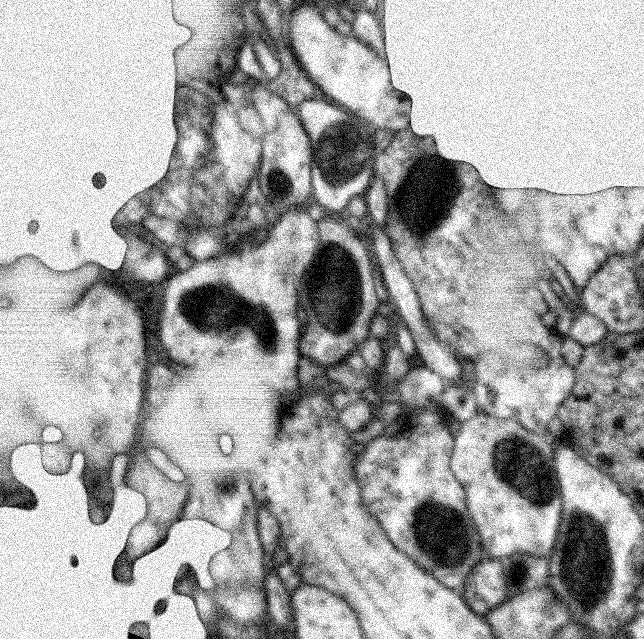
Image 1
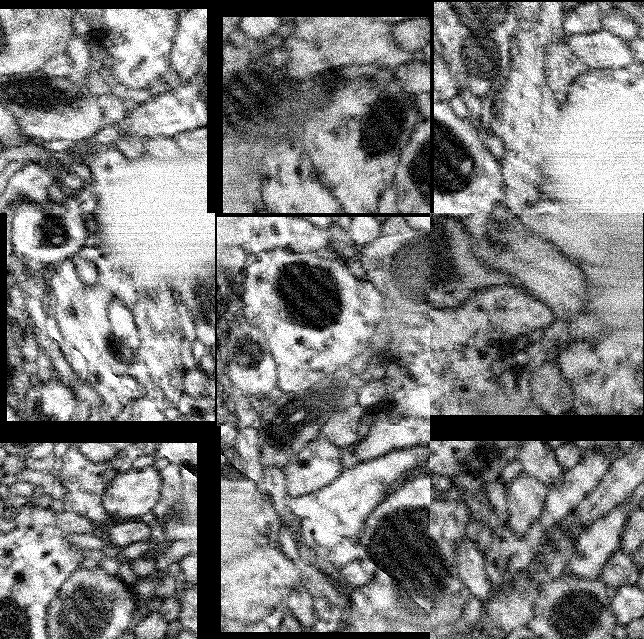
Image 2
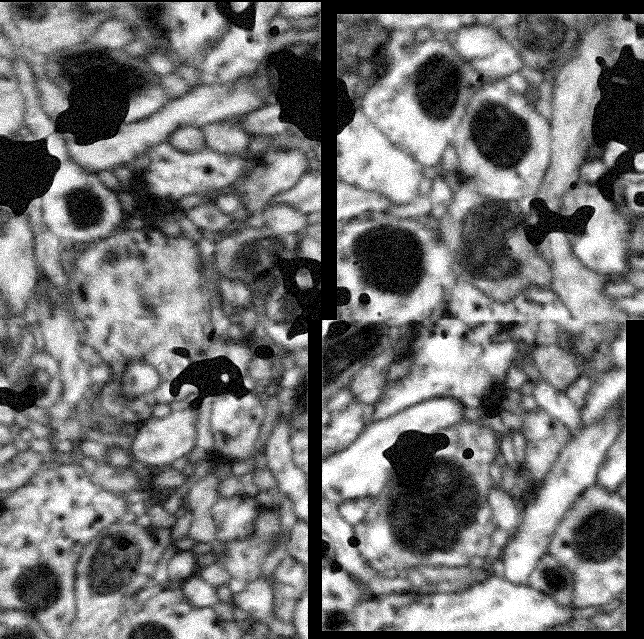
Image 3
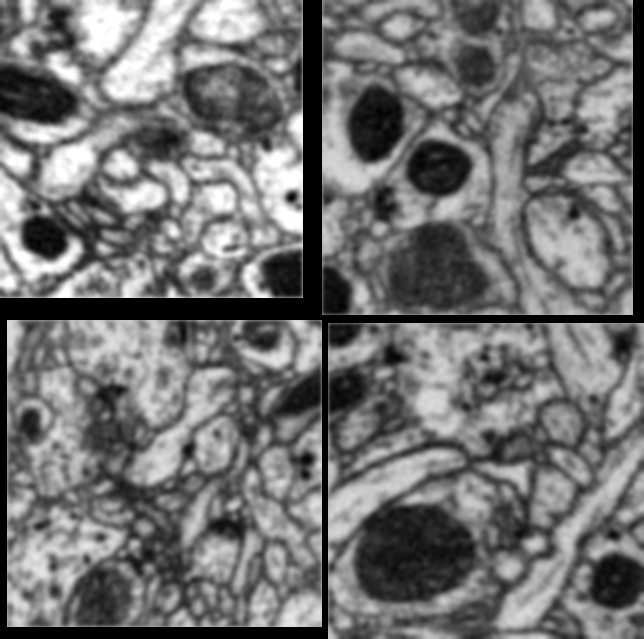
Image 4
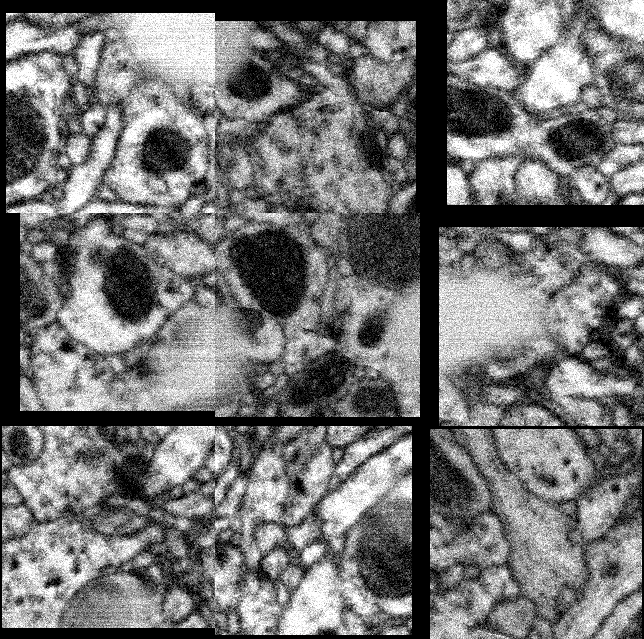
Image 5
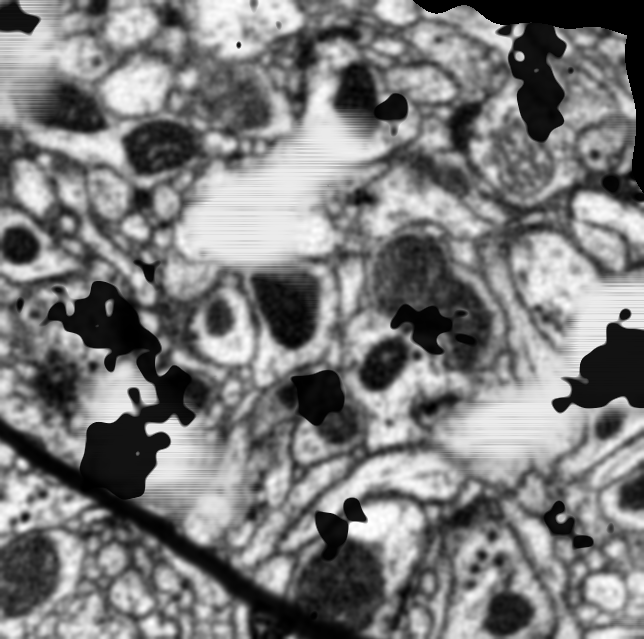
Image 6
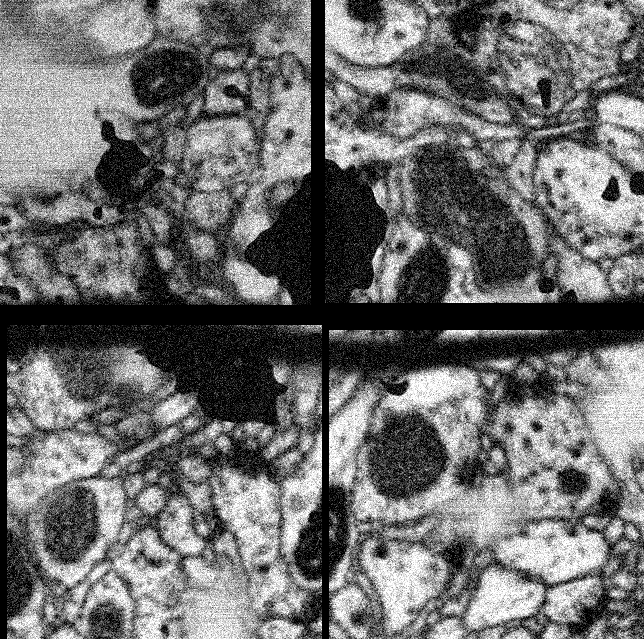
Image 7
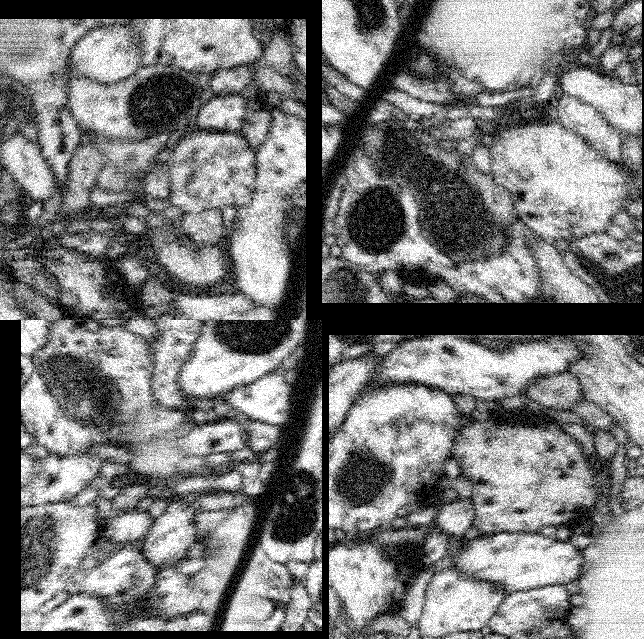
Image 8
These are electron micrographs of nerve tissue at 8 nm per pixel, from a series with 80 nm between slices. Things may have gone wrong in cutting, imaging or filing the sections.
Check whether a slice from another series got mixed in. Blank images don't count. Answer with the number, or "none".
1

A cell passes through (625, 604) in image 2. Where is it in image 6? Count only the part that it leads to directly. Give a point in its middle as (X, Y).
(606, 589)

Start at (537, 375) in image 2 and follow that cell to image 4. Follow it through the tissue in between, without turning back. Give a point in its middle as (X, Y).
(564, 423)

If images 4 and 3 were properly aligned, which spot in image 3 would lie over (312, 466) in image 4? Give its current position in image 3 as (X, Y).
(336, 430)

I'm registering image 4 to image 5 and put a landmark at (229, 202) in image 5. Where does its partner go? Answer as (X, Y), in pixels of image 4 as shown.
(47, 363)

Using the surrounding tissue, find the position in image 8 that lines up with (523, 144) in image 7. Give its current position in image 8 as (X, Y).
(480, 121)

